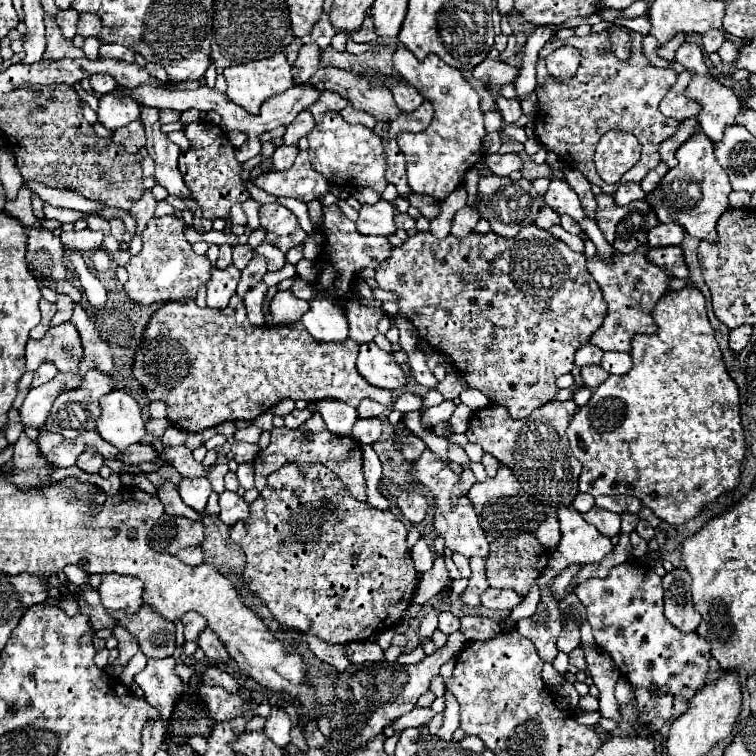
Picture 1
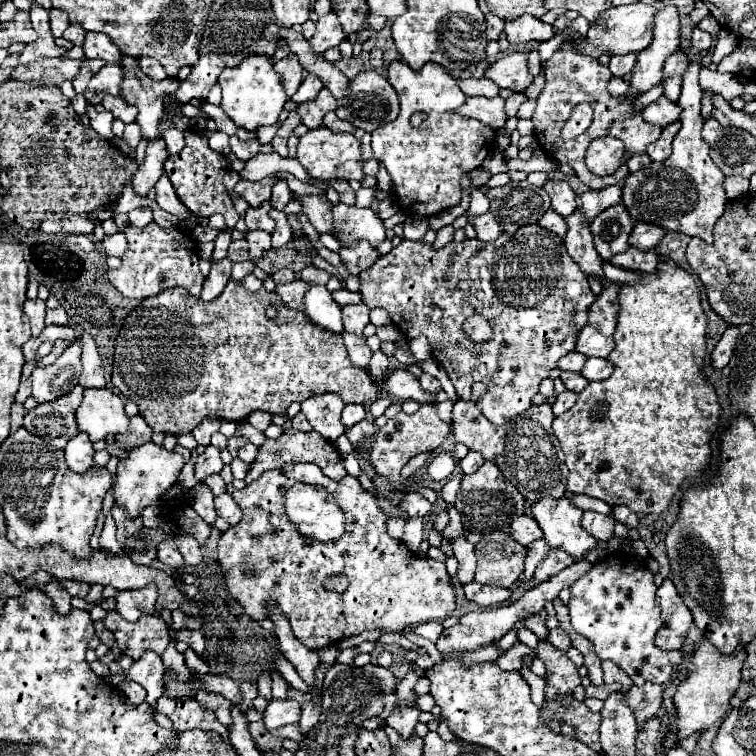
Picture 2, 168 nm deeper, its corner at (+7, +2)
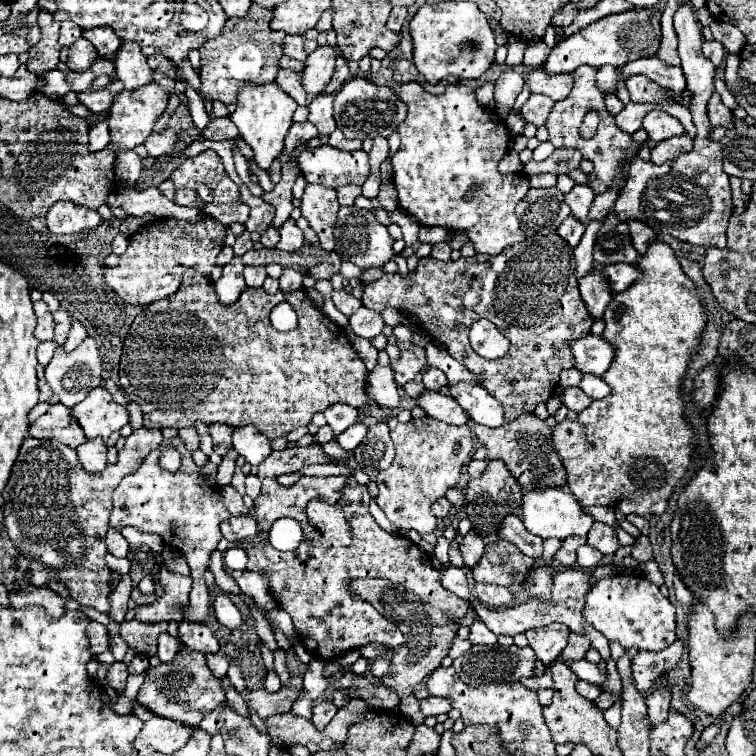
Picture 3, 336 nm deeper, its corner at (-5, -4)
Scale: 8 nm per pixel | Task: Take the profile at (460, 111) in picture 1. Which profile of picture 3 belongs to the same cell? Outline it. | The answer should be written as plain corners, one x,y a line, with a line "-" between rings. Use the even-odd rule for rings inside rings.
408,82
400,86
400,98
408,106
408,116
398,126
402,142
398,152
390,158
394,168
394,188
398,192
398,208
412,216
412,220
420,226
440,226
464,232
474,244
474,250
480,254
496,256
504,248
522,242
526,236
520,230
514,208
530,190
530,180
526,174
519,172
504,176
496,168
510,144
506,124
502,120
494,120
492,114
476,102
474,88
466,84
450,84
436,96
428,94
418,82
-
470,188
474,188
472,198
464,200

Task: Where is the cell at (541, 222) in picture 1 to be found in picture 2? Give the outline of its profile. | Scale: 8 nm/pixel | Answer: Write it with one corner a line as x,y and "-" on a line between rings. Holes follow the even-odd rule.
554,210
544,212
544,216
540,218
538,224
540,224
542,228
548,228
550,232
554,232
554,234
558,234
558,236
564,236
564,232
566,232
566,222
564,222
564,218
562,218
560,214
556,214

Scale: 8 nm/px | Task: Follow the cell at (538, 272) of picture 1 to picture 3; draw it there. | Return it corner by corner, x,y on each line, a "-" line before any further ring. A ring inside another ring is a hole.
536,234
534,238
526,238
524,242
502,250
498,256
474,254
472,258
458,258
456,262
440,262
430,256
422,258
418,262
416,274
408,274
406,278
400,274
384,274
384,278
366,284
362,304
376,312
382,312
384,308
394,308
414,318
418,328
430,334
436,344
444,346
452,358
464,364
470,372
484,376
484,388
504,404
506,422
510,422
520,414
534,412
538,404
544,404
554,394
560,370
574,366
570,350
572,340
584,338
590,332
592,320
588,318
584,300
578,292
574,268
576,262
572,248
568,248
568,244
558,234
-
480,318
494,322
494,326
510,342
506,356
498,360
486,360
474,354
468,344
468,328
474,324
474,320

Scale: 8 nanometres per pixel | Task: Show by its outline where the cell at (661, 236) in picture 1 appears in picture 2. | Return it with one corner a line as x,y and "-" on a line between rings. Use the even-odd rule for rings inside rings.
638,222
628,238
628,242
638,248
638,250
650,250
650,248
656,248
660,238
664,238
664,230
656,224
644,224
644,222

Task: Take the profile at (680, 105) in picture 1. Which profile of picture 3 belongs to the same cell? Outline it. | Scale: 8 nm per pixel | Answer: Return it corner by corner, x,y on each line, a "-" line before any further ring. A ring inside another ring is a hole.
654,108
650,110
646,116
644,116
644,122
642,122
642,128
648,132
648,138
652,142
660,142
660,140
666,140
666,138
672,138
672,136
680,136
684,134
684,126
670,114

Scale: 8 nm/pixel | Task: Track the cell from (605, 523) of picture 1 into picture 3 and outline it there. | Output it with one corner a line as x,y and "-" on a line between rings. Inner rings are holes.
594,522
592,530
588,532
588,544
596,550
600,550
602,554
614,554
618,550
618,538
616,532
602,524
602,522

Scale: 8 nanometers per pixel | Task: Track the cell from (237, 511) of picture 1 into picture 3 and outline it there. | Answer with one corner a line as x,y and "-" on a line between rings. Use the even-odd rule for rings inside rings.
232,516
230,520
220,524
220,530
228,542
240,542
258,534
256,520
252,516

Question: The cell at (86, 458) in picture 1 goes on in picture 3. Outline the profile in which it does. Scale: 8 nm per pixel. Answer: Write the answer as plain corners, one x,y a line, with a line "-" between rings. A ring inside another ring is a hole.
100,438
86,440
82,446
76,448
76,452
78,452
78,458
80,458
86,472
92,472
92,474
102,472
106,468
106,464
108,464
106,462
108,448
106,448
104,440
100,440

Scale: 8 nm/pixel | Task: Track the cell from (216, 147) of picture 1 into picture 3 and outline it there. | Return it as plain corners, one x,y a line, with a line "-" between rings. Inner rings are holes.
206,150
206,152
198,154
198,156
194,156
194,158
184,160
184,162
172,172
172,182
174,182
174,186
176,186
176,196
174,196
174,200
172,200
174,204
178,204
178,206
192,206
192,208
200,206
198,200
196,200
196,184
202,182
202,184
206,184
206,186
212,190
212,194
214,194
212,204
204,206
204,212
206,212
206,214
210,214
212,218
216,218
218,222
222,222
222,224
226,224
226,226
230,226
230,224
234,224
234,222
244,224
244,222
248,220
250,210
248,210
248,206
244,206
244,204
240,202
240,198
238,198
238,184
234,184
232,178
226,174
224,164
222,164
220,156
218,156
214,150

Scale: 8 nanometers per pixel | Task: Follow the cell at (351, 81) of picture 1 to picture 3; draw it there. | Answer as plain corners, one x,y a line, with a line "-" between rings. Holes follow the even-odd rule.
286,36
284,42
282,42
282,52
286,56
290,56
290,58
296,58
296,60
306,62
306,54
304,54
302,42
304,42
302,36

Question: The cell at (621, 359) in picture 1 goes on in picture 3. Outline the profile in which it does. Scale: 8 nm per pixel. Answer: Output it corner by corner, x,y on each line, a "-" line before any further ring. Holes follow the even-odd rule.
584,374
582,376
580,390
586,396
590,396
592,400
600,400
600,398
606,398
610,394
610,386
600,376
594,376
594,374

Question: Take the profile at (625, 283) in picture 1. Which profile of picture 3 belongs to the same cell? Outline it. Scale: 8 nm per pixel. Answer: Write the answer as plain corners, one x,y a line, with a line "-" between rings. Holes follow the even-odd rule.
584,336
576,342
572,342
572,356
574,356
574,368
582,374
596,374
602,376
612,358
614,358
614,346
606,342
602,336

